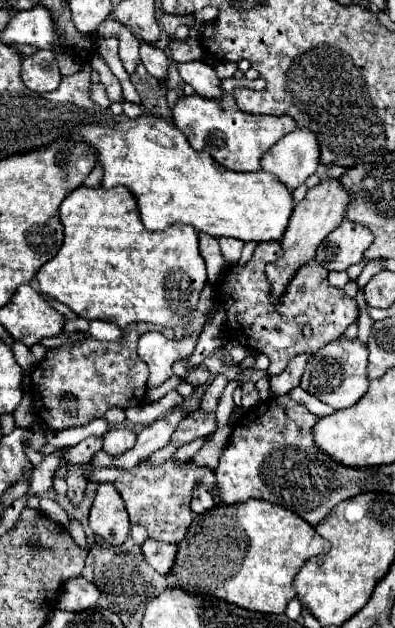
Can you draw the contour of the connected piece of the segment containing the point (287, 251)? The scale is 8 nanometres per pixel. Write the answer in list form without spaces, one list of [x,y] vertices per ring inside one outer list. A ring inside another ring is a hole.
[[[324,180],[318,186],[314,186],[312,190],[308,190],[306,198],[294,208],[290,222],[288,222],[288,228],[280,240],[282,254],[276,262],[270,262],[266,266],[266,276],[268,276],[268,282],[272,286],[270,300],[274,304],[278,304],[280,296],[286,292],[286,288],[288,288],[290,280],[294,278],[294,274],[298,272],[298,268],[304,266],[306,262],[314,260],[314,254],[316,254],[316,248],[320,246],[320,242],[328,236],[328,232],[332,232],[342,222],[342,218],[346,214],[348,200],[350,200],[348,192],[342,190],[338,180]]]

